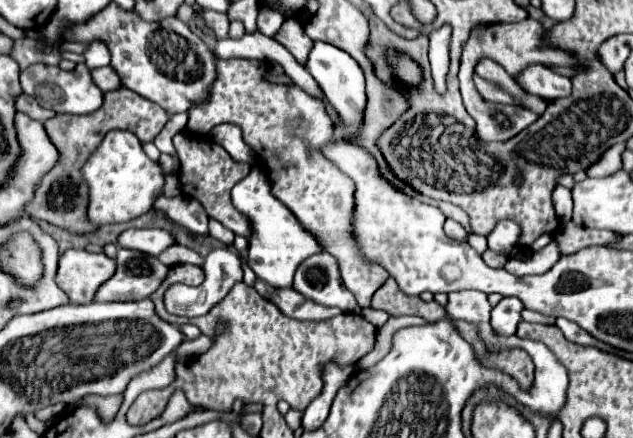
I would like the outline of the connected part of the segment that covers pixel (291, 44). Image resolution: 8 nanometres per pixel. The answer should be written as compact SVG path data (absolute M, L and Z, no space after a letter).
M298 18L285 20L280 33L276 35L276 41L280 41L296 59L304 65L314 42L306 42L304 27Z

